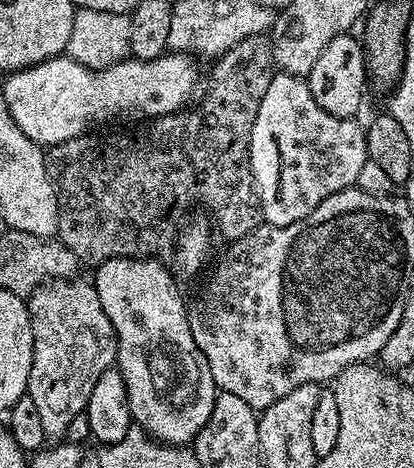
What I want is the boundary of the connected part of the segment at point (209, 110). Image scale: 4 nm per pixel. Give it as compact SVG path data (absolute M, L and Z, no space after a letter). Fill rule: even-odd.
M266 35L250 36L237 46L233 46L225 55L218 57L211 68L211 81L207 84L207 93L199 105L188 107L182 112L170 112L167 116L156 116L148 119L144 128L131 132L128 136L91 136L95 134L84 134L75 136L72 140L66 140L60 144L52 144L46 149L47 177L53 182L53 190L57 194L57 218L59 219L59 230L57 239L69 250L73 250L75 257L81 261L87 260L91 266L97 266L114 256L150 256L152 258L162 257L162 252L170 253L177 232L175 224L171 219L178 212L183 212L190 206L191 200L200 200L205 207L211 211L215 224L219 227L221 235L227 242L234 242L245 238L253 230L257 230L264 223L263 211L259 195L255 189L255 179L251 173L251 135L253 134L253 122L257 122L257 109L261 107L261 98L265 98L265 90L269 90L269 82L277 71L270 39Z

